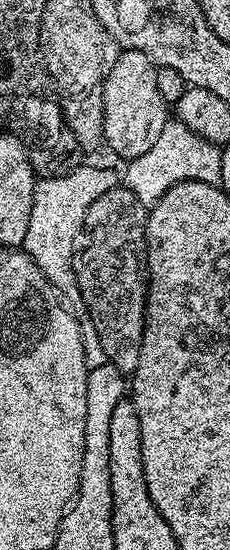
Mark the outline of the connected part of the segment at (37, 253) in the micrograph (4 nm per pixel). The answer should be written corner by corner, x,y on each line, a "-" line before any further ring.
74,167
69,173
40,178
35,184
33,193
33,209
29,213
29,229
25,233
22,250
35,262
37,269
55,286
64,304
73,312
79,321
83,348
88,368
107,362
105,349
101,349
101,341
97,341
97,333
93,329
93,321
87,312
85,301
81,297
81,289
75,280
75,270
71,262
75,252
75,242
81,233
81,225
85,221
85,213
101,193
109,193
109,189
120,186
121,179
115,176
111,167

